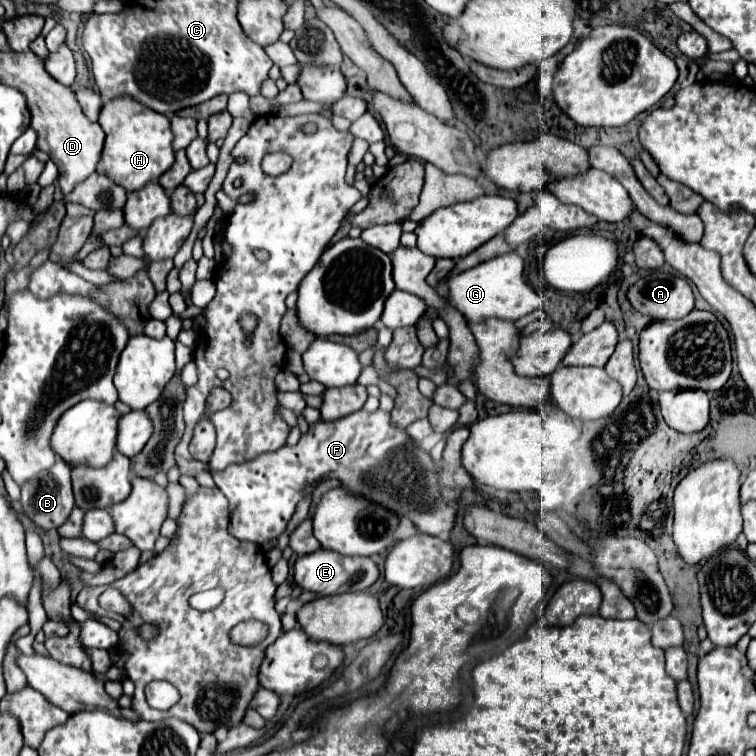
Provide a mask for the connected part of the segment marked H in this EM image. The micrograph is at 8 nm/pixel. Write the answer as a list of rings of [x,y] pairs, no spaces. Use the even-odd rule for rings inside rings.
[[[121,96],[103,104],[103,110],[99,114],[99,126],[105,132],[105,148],[101,152],[97,172],[109,176],[127,192],[139,190],[145,184],[159,180],[159,176],[163,176],[163,172],[171,168],[173,132],[167,116],[153,112],[133,98],[129,100],[127,96]]]

